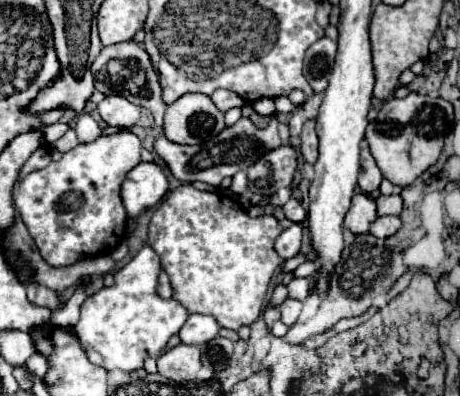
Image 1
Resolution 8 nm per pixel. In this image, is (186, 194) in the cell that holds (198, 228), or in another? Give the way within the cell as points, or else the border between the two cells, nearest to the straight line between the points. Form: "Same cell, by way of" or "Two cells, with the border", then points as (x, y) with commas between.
Same cell, by way of (195, 221), (188, 214)

